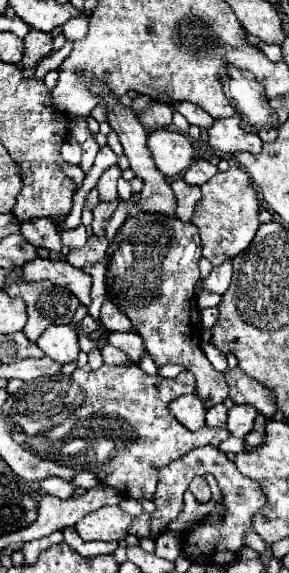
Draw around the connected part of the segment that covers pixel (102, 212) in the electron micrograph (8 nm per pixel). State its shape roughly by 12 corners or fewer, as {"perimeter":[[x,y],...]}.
{"perimeter":[[99,203],[93,211],[93,233],[105,237],[115,203]]}

